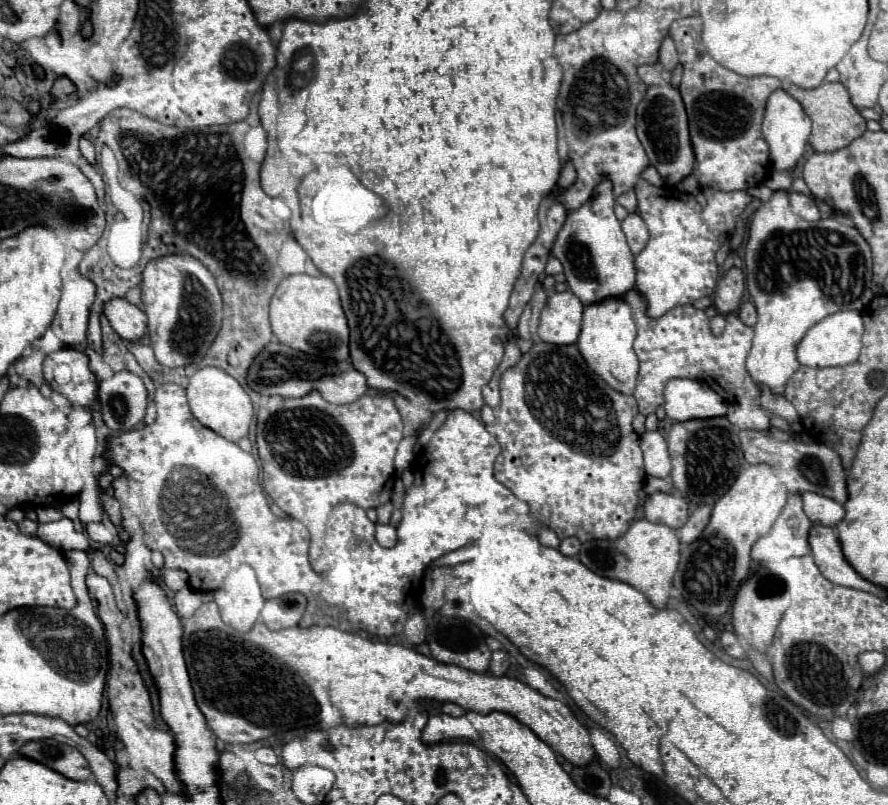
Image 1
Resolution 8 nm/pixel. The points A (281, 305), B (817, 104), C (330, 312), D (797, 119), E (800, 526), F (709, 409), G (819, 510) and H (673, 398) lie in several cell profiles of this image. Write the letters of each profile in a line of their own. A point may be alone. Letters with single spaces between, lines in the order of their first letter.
A C
B
D
E
F H
G

